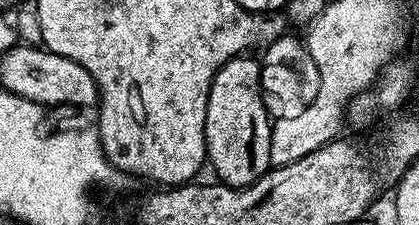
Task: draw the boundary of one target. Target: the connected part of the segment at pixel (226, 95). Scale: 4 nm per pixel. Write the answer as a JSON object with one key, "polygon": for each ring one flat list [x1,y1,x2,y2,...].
{"polygon":[[241,54,235,56,230,62,226,62,214,74,214,82,210,86,210,94,206,102,206,160,216,171,215,179,221,184,229,184,231,188,245,188,254,182,258,182,264,174,273,167,270,158,270,146,272,145,272,126,266,106,260,91,259,59,251,60,251,55]]}

